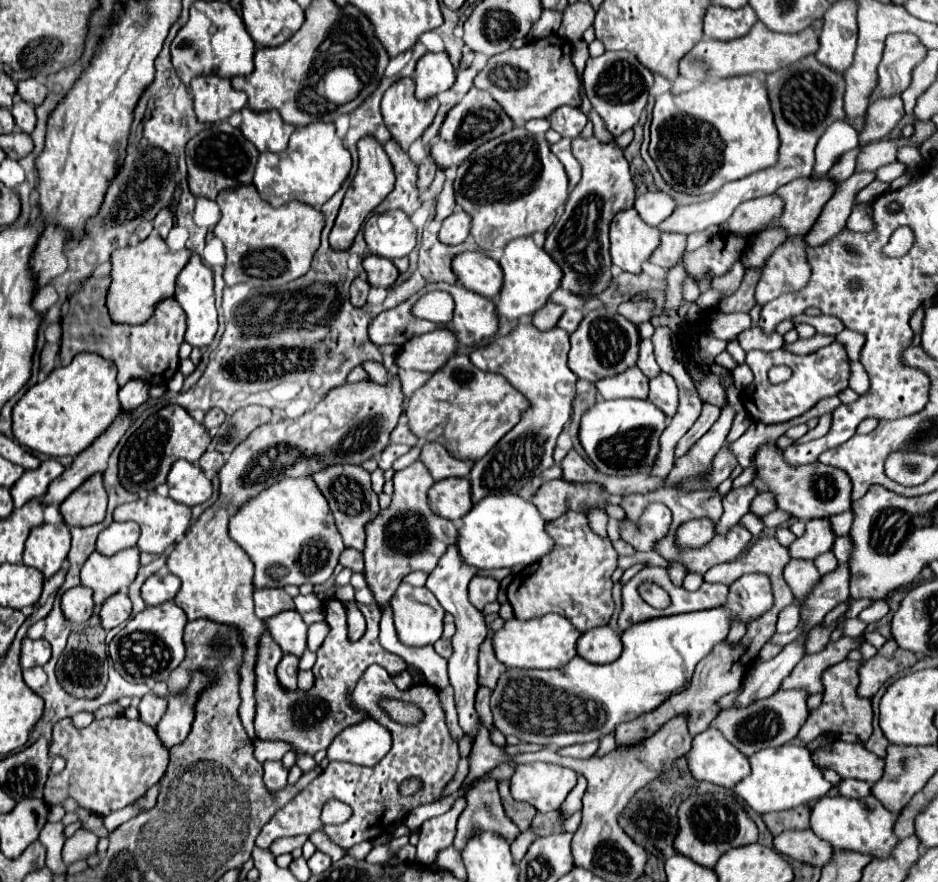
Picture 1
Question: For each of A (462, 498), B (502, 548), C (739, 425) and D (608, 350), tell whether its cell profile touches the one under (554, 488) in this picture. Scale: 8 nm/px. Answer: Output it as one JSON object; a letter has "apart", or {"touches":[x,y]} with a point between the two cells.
{"A":"apart","B":{"touches":[537,510]},"C":"apart","D":"apart"}

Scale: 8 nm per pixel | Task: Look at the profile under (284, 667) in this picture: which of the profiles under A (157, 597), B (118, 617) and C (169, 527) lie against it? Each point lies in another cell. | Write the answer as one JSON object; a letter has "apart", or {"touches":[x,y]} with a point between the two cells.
{"A":"apart","B":"apart","C":"apart"}

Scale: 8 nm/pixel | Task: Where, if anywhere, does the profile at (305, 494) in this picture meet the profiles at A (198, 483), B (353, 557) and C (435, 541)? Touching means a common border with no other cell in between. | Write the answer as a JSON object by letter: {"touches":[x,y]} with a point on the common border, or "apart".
{"A":"apart","B":{"touches":[339,555]},"C":"apart"}

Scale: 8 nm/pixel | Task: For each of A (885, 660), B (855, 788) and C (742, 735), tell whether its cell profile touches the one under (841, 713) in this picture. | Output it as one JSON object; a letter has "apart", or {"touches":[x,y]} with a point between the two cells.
{"A":{"touches":[858,684]},"B":"apart","C":{"touches":[802,725]}}

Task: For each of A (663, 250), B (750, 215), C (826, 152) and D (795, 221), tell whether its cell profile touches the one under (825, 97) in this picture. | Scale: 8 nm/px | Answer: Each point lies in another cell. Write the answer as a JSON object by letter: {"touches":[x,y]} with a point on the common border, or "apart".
{"A":{"touches":[674,232]},"B":{"touches":[742,203]},"C":{"touches":[819,140]},"D":{"touches":[791,182]}}

